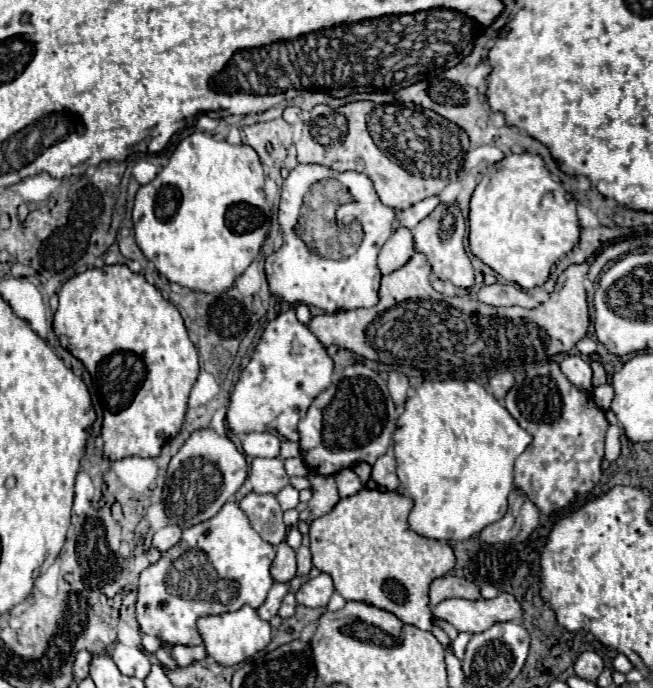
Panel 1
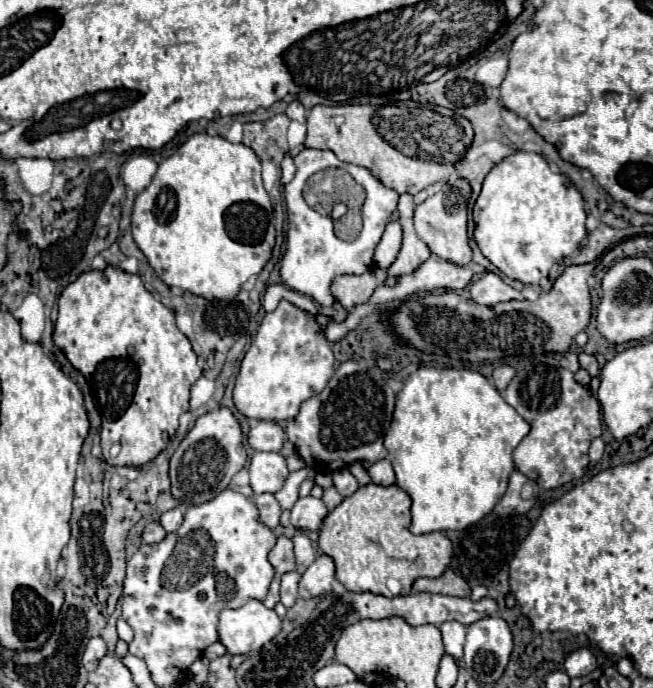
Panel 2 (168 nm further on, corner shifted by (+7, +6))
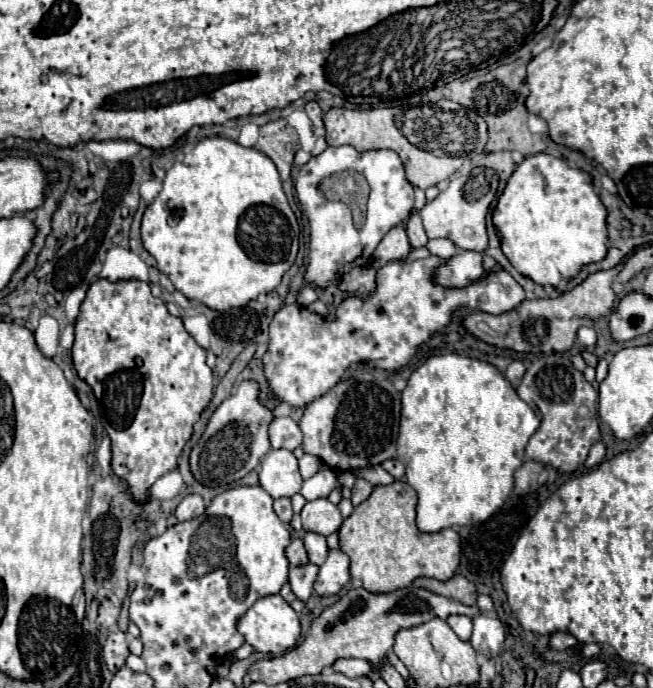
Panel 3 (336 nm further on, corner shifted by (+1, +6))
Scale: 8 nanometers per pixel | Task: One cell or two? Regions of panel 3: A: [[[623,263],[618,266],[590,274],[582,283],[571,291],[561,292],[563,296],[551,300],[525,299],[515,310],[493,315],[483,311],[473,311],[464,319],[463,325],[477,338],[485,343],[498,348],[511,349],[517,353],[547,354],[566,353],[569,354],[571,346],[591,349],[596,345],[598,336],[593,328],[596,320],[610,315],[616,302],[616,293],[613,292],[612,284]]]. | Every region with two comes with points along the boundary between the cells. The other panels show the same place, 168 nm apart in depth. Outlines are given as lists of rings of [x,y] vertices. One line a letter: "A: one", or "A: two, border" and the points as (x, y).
A: two, border (592, 327), (585, 324), (577, 330), (575, 338), (577, 345)

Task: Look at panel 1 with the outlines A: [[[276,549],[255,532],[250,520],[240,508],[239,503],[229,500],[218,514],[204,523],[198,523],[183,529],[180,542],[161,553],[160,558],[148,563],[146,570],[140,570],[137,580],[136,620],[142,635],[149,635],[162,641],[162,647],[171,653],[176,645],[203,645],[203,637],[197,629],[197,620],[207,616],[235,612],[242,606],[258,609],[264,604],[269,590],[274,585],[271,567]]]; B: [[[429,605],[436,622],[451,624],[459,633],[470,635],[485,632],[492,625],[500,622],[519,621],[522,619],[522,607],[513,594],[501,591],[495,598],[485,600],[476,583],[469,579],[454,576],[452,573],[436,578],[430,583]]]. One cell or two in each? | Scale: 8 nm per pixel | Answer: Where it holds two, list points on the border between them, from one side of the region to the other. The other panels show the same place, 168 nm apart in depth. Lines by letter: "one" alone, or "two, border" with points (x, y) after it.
A: one
B: two, border (480, 597), (476, 599), (452, 597), (431, 605)

